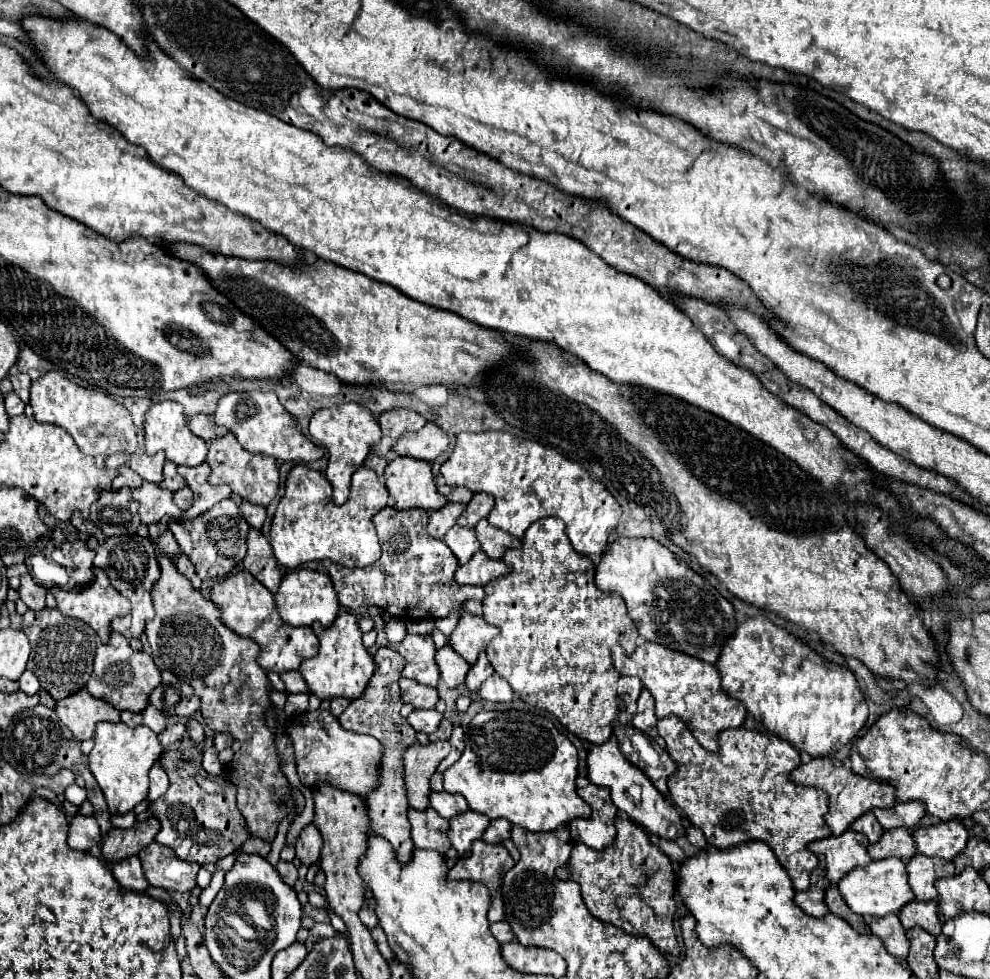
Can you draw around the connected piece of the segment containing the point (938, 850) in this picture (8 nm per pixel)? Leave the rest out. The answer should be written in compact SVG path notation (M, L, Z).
M953 819L953 821L943 821L939 825L915 829L913 839L917 853L953 861L953 857L965 849L969 833L963 827L963 823Z

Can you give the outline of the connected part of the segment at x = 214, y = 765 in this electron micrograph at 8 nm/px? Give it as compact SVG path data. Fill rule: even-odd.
M209 747L203 751L203 769L209 773L209 775L223 775L223 765L221 761L217 759L217 749L215 747Z

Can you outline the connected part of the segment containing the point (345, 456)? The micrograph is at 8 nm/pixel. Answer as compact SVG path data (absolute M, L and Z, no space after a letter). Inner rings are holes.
M343 403L343 405L315 411L315 415L309 423L309 433L315 441L323 443L329 451L329 465L325 469L325 477L333 485L333 501L337 505L341 505L349 497L351 475L363 465L371 447L381 439L381 429L379 429L377 417L365 405Z

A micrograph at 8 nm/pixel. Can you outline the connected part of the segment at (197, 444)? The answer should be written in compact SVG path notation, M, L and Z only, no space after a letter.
M175 401L153 403L145 413L145 449L147 455L165 451L167 459L177 465L201 465L207 457L207 443L191 433L187 419L183 415L183 407Z

